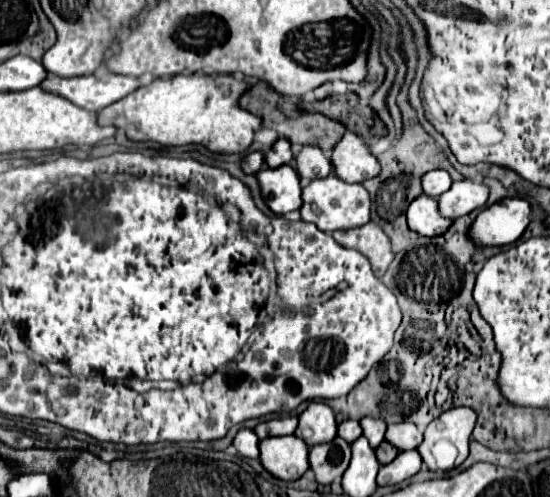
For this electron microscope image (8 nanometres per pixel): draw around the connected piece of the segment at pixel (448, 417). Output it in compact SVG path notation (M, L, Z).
M450 408L428 424L424 432L424 442L416 450L420 452L422 460L428 464L430 470L434 470L432 446L438 440L450 440L458 448L456 466L460 466L468 458L468 442L476 426L476 418L476 412L470 408Z

